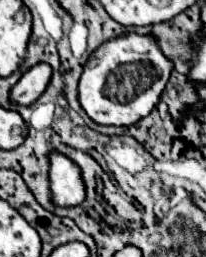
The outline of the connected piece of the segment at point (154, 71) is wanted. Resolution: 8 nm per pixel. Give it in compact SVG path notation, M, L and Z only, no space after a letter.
M127 34L115 38L89 56L77 88L79 104L101 126L133 126L155 108L171 70L171 60L161 54L153 36Z

